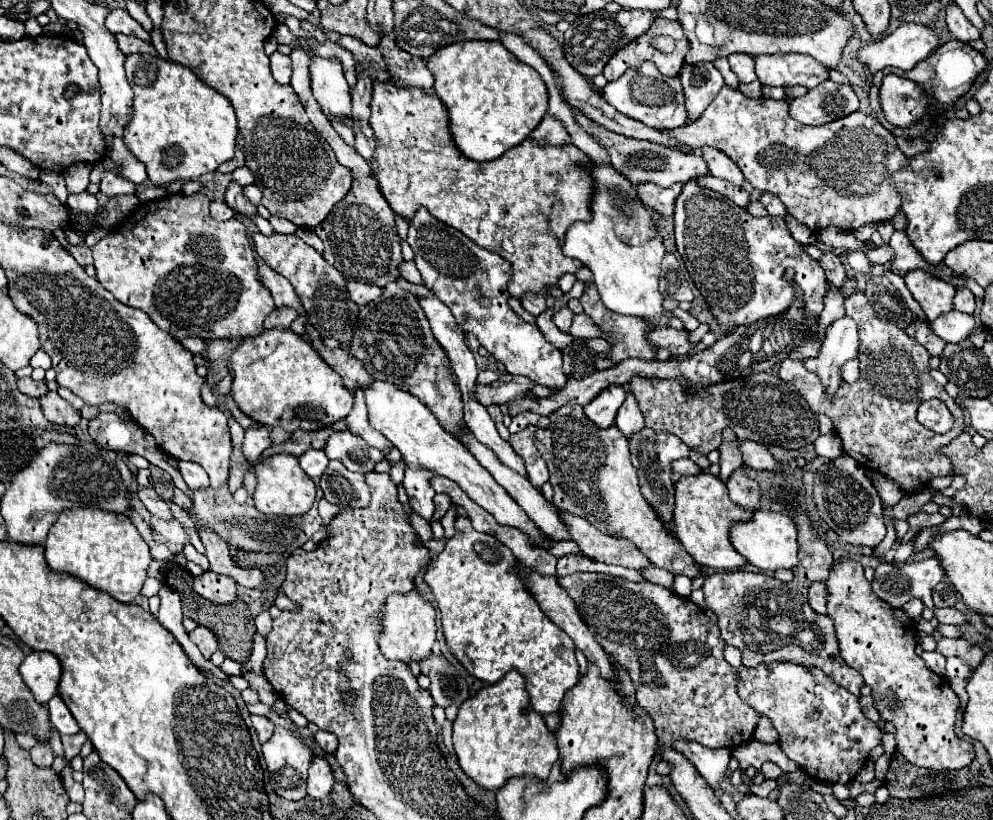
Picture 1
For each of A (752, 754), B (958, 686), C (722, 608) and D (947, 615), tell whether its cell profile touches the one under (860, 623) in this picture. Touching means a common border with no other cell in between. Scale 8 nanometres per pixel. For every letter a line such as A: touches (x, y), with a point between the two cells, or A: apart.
A: apart
B: touches (954, 692)
C: touches (839, 650)
D: apart

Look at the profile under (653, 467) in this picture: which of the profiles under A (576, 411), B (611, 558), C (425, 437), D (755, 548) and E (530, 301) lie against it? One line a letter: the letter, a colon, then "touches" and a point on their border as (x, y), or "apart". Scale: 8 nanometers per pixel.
A: touches (641, 491)
B: apart
C: apart
D: apart
E: apart

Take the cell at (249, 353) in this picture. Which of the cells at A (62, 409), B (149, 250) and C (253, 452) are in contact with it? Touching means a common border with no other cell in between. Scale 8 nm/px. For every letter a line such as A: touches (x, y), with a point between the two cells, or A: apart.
A: apart
B: touches (254, 336)
C: touches (263, 425)

